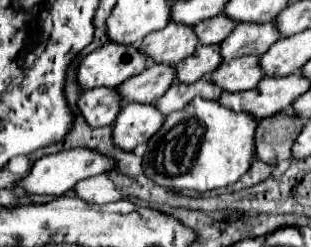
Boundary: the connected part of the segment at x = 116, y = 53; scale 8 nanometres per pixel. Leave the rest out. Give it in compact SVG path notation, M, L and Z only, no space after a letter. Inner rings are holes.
M107 42L81 60L77 78L85 90L97 86L115 88L127 78L143 72L149 64L151 60L147 60L139 48Z

